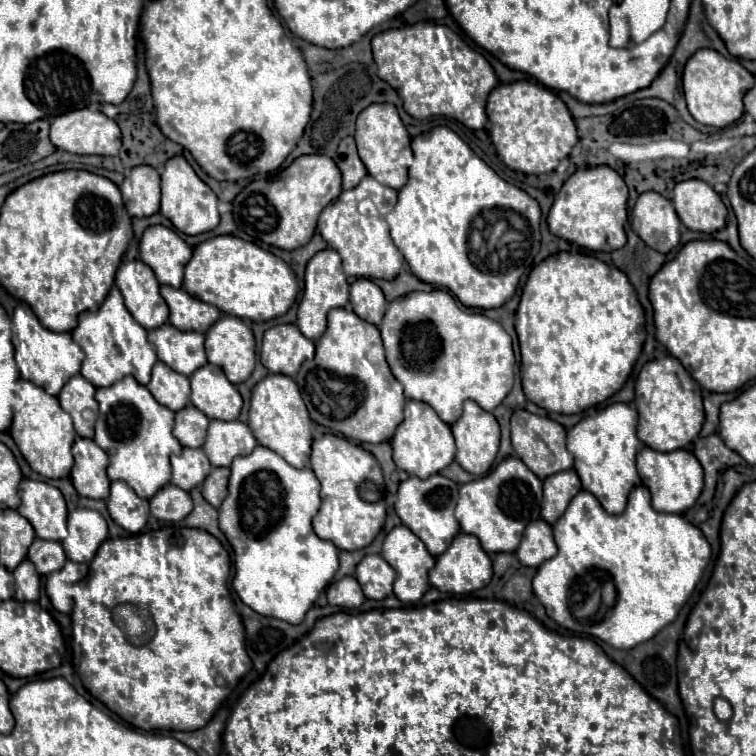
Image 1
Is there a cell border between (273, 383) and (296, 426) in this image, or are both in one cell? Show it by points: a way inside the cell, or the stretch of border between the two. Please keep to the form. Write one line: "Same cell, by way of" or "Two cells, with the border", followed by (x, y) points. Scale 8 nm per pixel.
Same cell, by way of (281, 409)

